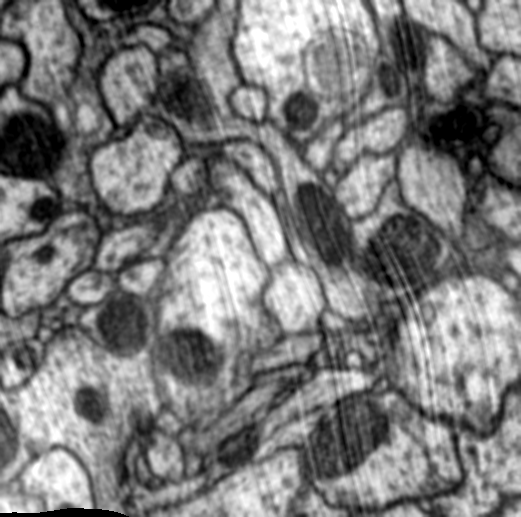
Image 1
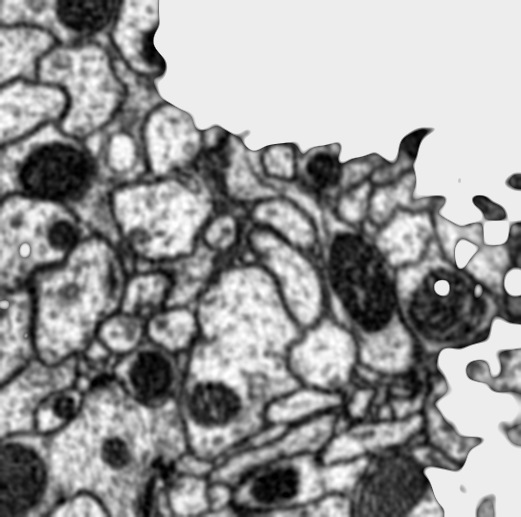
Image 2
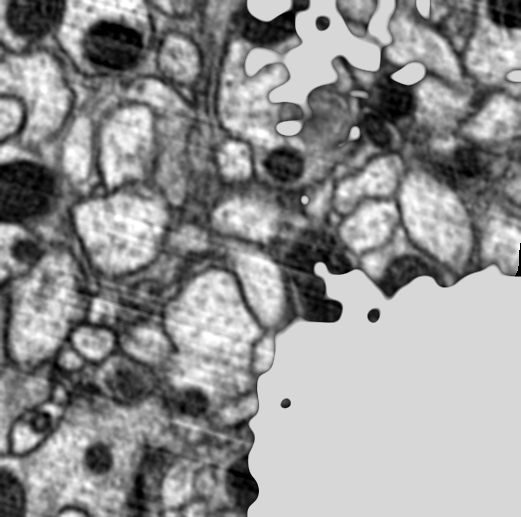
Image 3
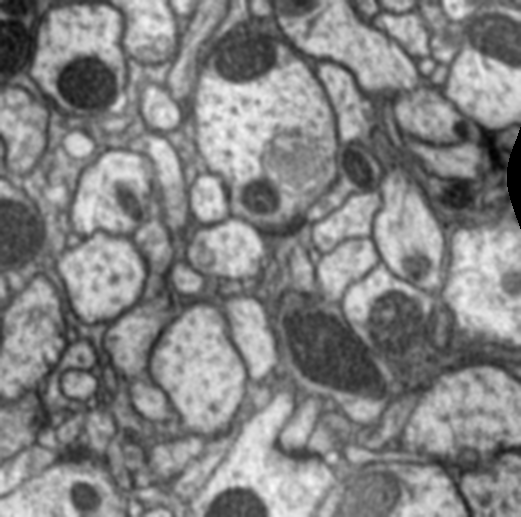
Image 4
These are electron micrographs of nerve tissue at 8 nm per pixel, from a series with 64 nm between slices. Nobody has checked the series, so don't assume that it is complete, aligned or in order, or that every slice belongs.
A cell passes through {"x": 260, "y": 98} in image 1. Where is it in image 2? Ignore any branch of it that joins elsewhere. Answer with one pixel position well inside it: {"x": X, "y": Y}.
{"x": 279, "y": 160}

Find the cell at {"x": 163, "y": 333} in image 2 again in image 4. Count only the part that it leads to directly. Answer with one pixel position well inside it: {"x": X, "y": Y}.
{"x": 154, "y": 404}

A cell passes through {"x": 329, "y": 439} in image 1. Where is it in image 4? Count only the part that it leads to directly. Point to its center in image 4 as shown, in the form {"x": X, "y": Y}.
{"x": 387, "y": 512}

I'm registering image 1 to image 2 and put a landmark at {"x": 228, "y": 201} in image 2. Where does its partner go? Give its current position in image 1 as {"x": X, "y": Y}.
{"x": 196, "y": 144}

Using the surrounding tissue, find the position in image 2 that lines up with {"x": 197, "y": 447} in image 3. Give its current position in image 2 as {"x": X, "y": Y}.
{"x": 212, "y": 457}

